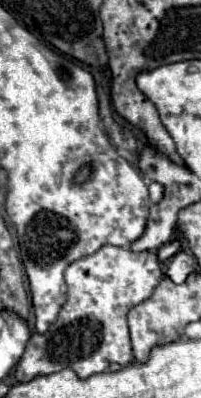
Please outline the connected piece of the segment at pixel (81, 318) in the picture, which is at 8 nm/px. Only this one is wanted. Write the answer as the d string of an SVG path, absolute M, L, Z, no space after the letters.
M104 246L96 254L70 264L64 272L68 300L60 310L58 320L46 334L34 334L24 356L16 366L18 382L30 382L36 376L46 376L72 368L80 378L106 372L112 362L128 366L134 356L128 336L128 310L150 298L162 280L162 264L156 252L132 252L130 248Z

